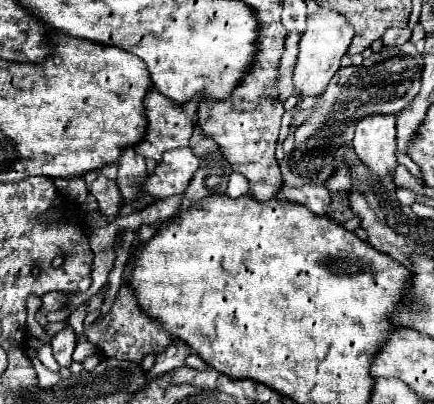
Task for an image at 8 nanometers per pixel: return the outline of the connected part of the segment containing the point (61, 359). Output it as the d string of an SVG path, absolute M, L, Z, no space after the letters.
M67 326L65 330L61 330L59 334L53 336L51 346L53 346L53 358L59 362L59 366L69 368L71 366L71 354L75 350L75 334L71 330L71 326Z

